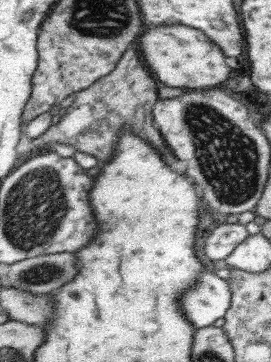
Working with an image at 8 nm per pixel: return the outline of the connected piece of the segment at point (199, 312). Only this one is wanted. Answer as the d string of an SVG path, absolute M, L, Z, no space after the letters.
M210 271L198 277L198 283L186 291L180 302L197 330L224 317L231 306L231 295L229 283Z

